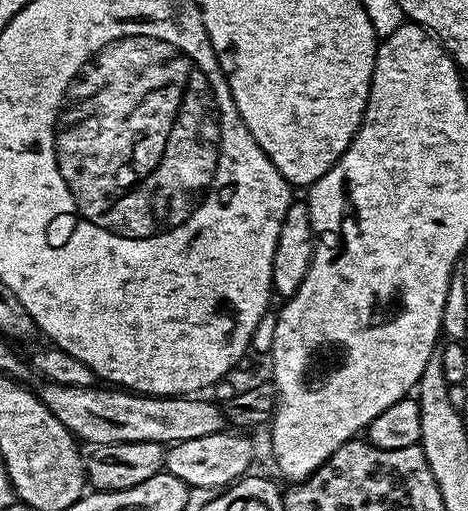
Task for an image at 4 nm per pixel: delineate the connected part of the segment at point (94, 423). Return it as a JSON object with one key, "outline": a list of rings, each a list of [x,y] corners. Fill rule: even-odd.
{"outline":[[[40,378],[39,384],[34,384],[35,396],[65,425],[65,429],[75,436],[76,440],[83,439],[90,445],[100,443],[136,443],[137,441],[153,441],[170,445],[181,441],[193,441],[193,437],[209,437],[213,433],[224,430],[225,411],[222,406],[210,403],[207,397],[184,397],[181,395],[140,395],[126,389],[112,389],[107,385],[93,387],[74,387],[53,383],[50,379]]]}

